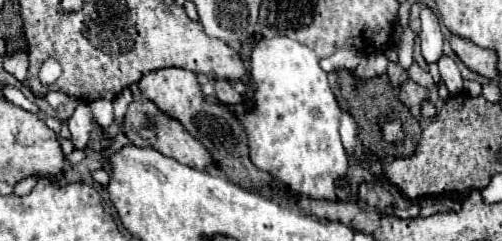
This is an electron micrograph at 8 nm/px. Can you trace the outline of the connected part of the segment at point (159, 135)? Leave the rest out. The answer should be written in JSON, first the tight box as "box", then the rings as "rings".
{"box":[124,99,216,171],"rings":[[[138,99],[138,101],[132,101],[128,105],[128,111],[126,111],[126,117],[124,117],[124,133],[128,135],[128,139],[136,145],[136,147],[150,147],[150,149],[156,149],[160,151],[162,155],[166,157],[172,157],[184,165],[190,165],[194,169],[200,169],[204,171],[206,167],[210,165],[216,165],[214,159],[208,155],[208,149],[198,141],[194,139],[184,127],[182,123],[178,123],[176,119],[164,115],[152,101],[148,99]]]}

